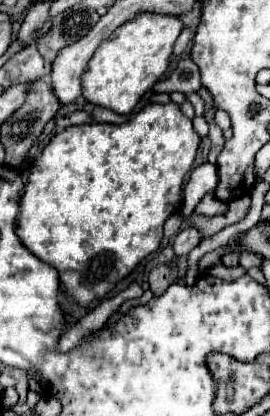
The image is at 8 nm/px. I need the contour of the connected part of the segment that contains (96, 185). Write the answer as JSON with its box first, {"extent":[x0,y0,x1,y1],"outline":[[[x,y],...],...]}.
{"extent":[16,102,200,306],"outline":[[[168,102],[168,104],[148,104],[132,120],[128,120],[124,124],[90,122],[90,124],[80,124],[80,126],[68,126],[62,132],[56,132],[52,136],[52,140],[48,142],[48,146],[44,148],[40,158],[34,160],[34,164],[32,164],[32,170],[30,170],[30,176],[28,176],[28,184],[24,186],[24,194],[22,194],[22,200],[20,200],[20,216],[18,216],[16,234],[20,236],[22,244],[32,254],[36,254],[42,262],[46,262],[46,264],[50,264],[50,266],[54,266],[58,270],[60,280],[66,286],[66,294],[74,296],[74,300],[78,304],[86,306],[94,298],[104,298],[104,294],[108,290],[112,290],[118,280],[128,276],[142,258],[146,258],[148,254],[158,250],[160,240],[162,240],[164,220],[170,214],[180,210],[180,204],[182,204],[182,182],[184,182],[184,176],[190,172],[190,168],[194,164],[198,146],[200,146],[200,136],[192,128],[192,122],[182,114],[180,106],[174,104],[174,102]]]}

